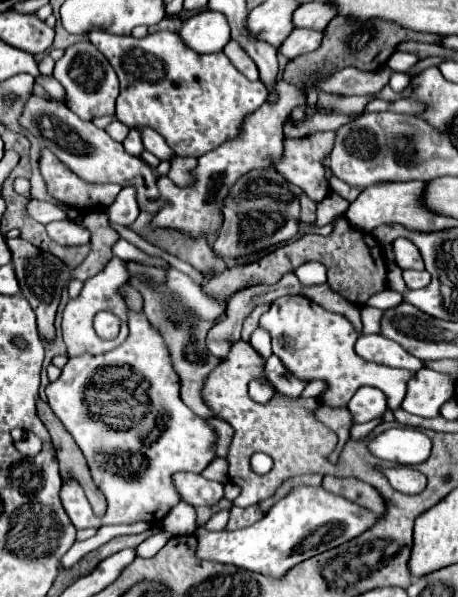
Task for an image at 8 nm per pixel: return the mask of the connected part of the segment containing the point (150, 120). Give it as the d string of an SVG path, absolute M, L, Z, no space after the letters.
M93 29L87 33L87 37L111 61L111 67L121 81L121 93L117 97L117 119L127 127L153 127L165 137L173 153L181 157L201 157L201 153L209 153L221 143L237 137L243 119L261 107L269 95L261 81L249 81L243 73L239 73L225 57L225 53L199 55L179 39L179 33L155 31L147 33L145 37L131 37Z

